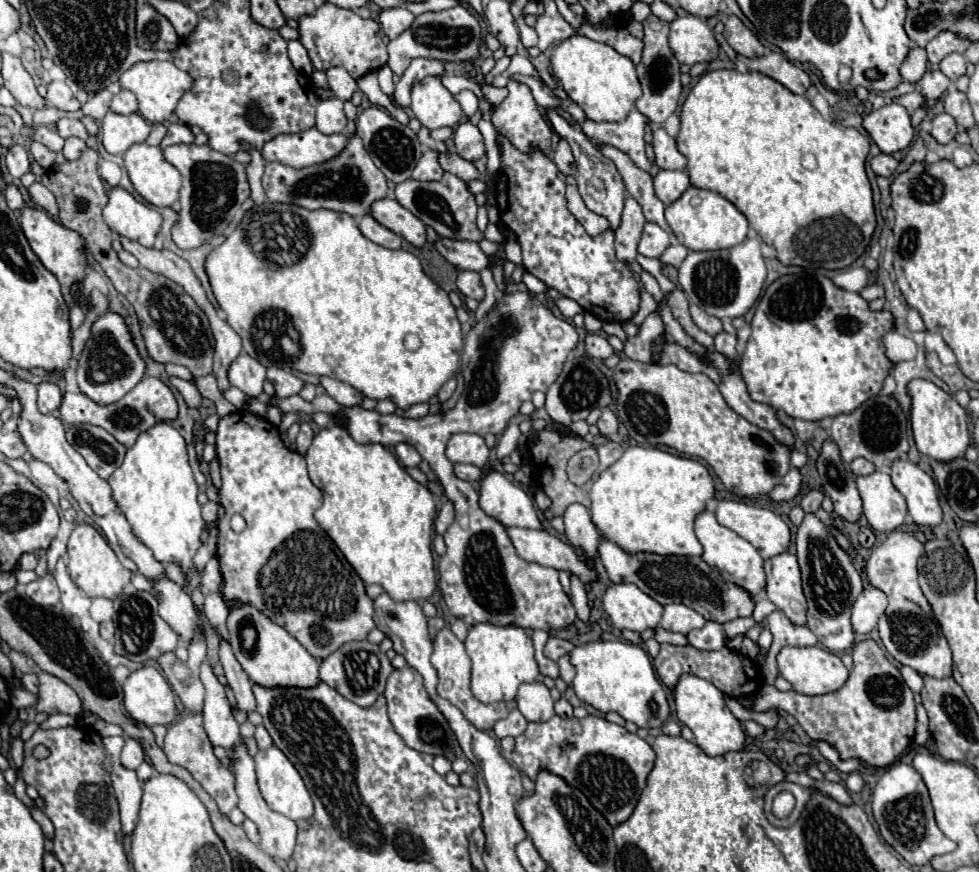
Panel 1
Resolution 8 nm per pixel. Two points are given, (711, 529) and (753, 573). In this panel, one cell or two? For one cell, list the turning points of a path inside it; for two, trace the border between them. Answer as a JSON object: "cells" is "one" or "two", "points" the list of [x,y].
{"cells":"one","points":[[740,555],[755,556]]}

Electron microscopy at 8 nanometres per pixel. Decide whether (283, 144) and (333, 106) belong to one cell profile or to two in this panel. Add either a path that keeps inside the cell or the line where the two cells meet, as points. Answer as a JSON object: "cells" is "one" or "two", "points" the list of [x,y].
{"cells":"two","points":[[315,126],[316,129],[318,129],[318,131],[320,131],[320,133],[323,133],[324,135],[333,135],[334,133],[345,132]]}

